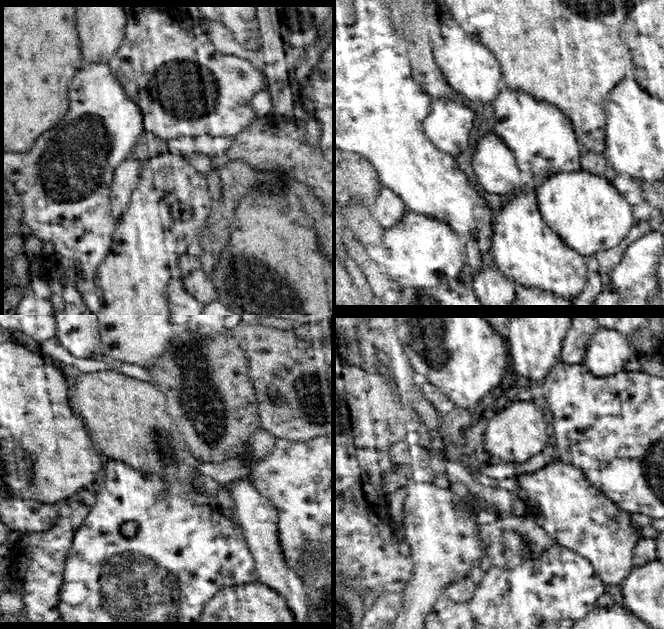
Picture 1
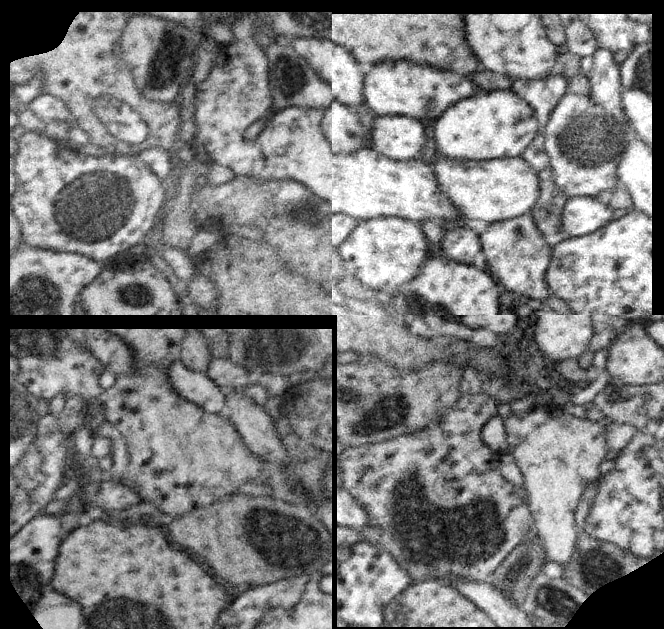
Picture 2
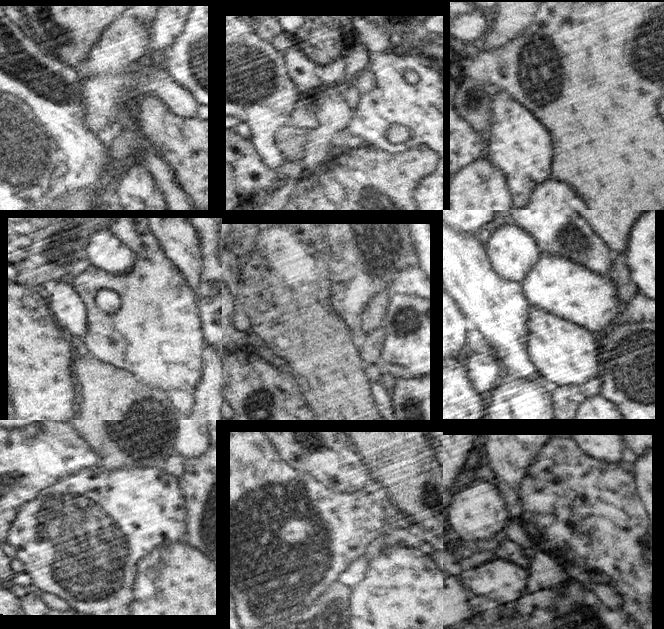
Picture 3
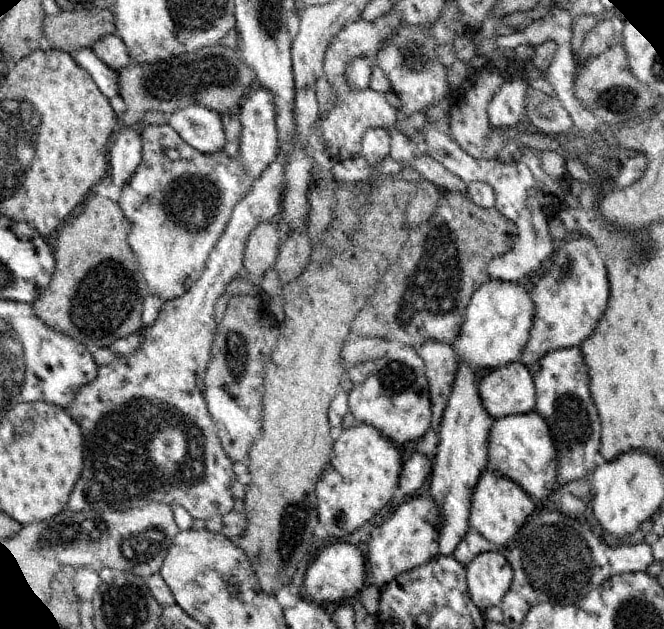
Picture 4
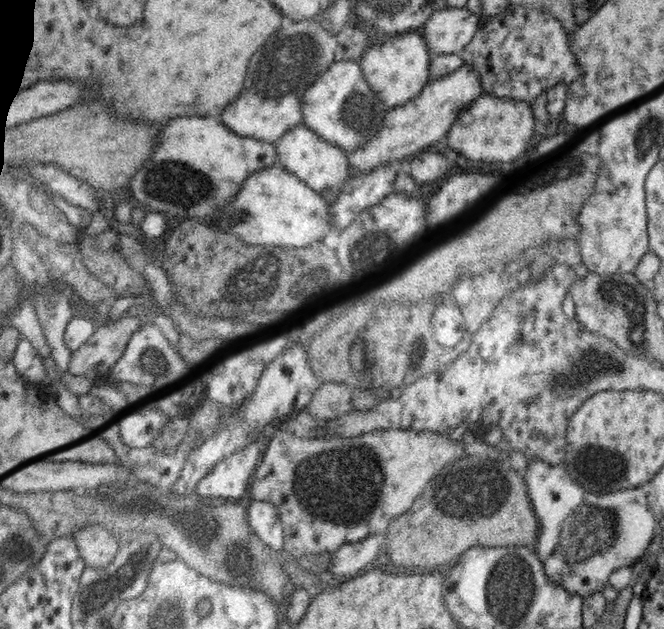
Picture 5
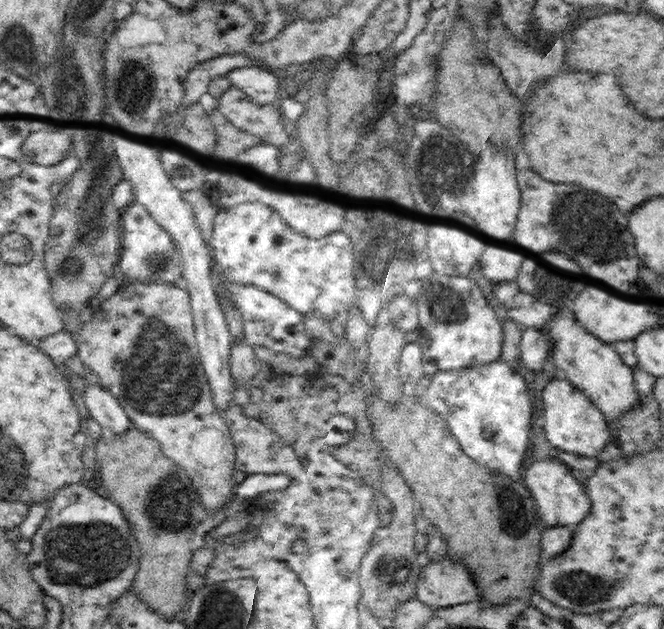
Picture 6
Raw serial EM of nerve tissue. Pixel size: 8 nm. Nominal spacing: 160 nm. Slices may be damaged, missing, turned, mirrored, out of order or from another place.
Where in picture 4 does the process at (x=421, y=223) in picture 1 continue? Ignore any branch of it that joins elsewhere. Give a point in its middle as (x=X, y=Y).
(x=395, y=398)

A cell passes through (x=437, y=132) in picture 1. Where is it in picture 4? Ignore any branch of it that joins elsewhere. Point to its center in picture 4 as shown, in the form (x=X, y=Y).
(x=498, y=317)

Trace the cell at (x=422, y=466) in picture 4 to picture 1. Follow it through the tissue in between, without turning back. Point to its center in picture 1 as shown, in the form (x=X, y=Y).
(x=493, y=290)

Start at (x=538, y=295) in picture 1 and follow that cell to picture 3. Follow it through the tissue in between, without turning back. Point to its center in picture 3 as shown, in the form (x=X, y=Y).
(x=520, y=410)

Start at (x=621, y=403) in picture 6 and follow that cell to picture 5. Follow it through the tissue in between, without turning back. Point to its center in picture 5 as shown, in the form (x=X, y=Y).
(x=406, y=130)

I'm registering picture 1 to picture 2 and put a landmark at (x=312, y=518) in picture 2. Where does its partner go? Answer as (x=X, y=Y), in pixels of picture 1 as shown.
(x=207, y=453)

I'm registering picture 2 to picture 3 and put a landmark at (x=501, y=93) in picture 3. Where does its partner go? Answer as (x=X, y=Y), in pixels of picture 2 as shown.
(x=305, y=53)

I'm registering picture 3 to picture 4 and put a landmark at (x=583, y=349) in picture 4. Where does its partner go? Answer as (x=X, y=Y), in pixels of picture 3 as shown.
(x=558, y=189)

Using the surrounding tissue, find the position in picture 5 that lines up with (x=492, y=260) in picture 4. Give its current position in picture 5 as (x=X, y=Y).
(x=202, y=250)

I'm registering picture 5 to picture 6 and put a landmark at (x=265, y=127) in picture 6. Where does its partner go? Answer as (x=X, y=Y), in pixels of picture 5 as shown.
(x=117, y=346)

